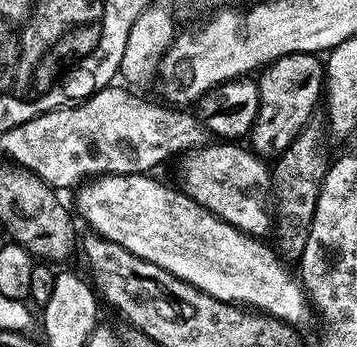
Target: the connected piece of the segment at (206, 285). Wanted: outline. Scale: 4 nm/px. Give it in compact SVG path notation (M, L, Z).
M146 173L90 178L76 192L77 207L81 210L82 217L89 222L88 230L102 235L107 241L123 245L127 253L135 253L135 257L143 257L143 261L151 261L151 265L167 269L167 273L187 281L195 289L219 301L244 305L254 312L272 315L275 319L283 319L290 325L297 325L305 315L305 307L307 311L307 296L300 282L294 276L293 279L289 276L290 268L274 248L268 242L265 244L258 236L246 235L227 221L215 217L215 213L187 197L185 192L176 186L168 187L167 184L152 179L153 177L152 174Z

